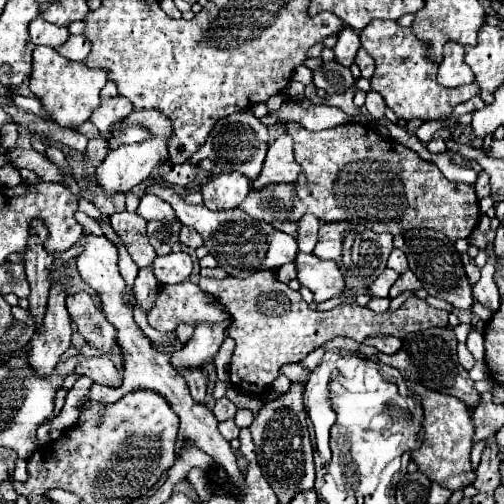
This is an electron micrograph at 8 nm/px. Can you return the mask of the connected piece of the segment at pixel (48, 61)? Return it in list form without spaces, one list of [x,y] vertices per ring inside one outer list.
[[[35,47],[33,51],[33,73],[29,89],[37,95],[45,107],[45,111],[61,125],[61,127],[77,127],[91,117],[91,111],[99,105],[99,93],[107,83],[107,71],[91,69],[85,63],[69,61],[59,55],[53,47]]]

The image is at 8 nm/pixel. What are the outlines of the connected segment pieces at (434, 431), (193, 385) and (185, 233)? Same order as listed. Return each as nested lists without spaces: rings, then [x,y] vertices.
[[[423,389],[421,405],[425,413],[425,421],[423,421],[425,439],[423,439],[421,449],[411,453],[411,459],[417,463],[419,471],[423,471],[431,481],[439,483],[445,489],[457,491],[471,485],[475,481],[475,471],[471,467],[469,455],[471,455],[475,431],[473,431],[473,421],[465,403],[451,395]]]
[[[191,369],[191,371],[185,371],[185,381],[189,385],[189,391],[191,391],[191,397],[197,401],[197,403],[205,403],[205,389],[207,389],[207,381],[201,373],[201,369]]]
[[[181,227],[179,239],[181,239],[183,245],[187,245],[187,247],[191,247],[191,249],[197,249],[197,247],[203,245],[201,235],[199,235],[195,229],[191,229],[191,227]]]

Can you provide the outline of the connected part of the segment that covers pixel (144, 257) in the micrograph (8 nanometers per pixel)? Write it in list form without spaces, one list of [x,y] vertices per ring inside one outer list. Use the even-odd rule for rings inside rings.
[[[127,211],[115,213],[113,217],[109,217],[109,221],[111,221],[115,233],[125,243],[125,247],[127,247],[129,255],[133,257],[133,261],[139,267],[151,265],[153,259],[157,257],[157,253],[153,251],[153,247],[147,239],[147,233],[145,233],[147,221],[143,217],[139,217],[137,213],[127,213]]]

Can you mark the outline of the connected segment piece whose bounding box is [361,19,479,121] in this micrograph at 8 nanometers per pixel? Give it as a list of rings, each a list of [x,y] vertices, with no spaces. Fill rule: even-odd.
[[[373,19],[361,31],[361,47],[375,59],[371,89],[383,95],[387,107],[391,107],[399,119],[405,119],[405,121],[441,119],[449,115],[457,103],[465,103],[475,95],[479,95],[479,83],[475,81],[455,89],[439,87],[437,83],[439,65],[427,55],[429,51],[427,43],[417,39],[409,27],[401,27],[393,19],[391,21]]]

